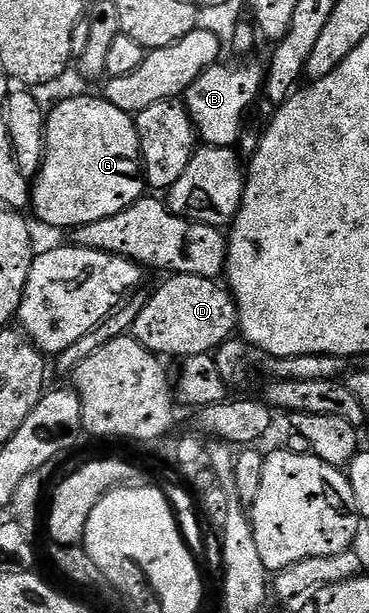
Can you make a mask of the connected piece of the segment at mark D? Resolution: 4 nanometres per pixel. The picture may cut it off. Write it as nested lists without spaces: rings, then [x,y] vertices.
[[[175,273],[165,279],[167,281],[154,294],[151,292],[147,296],[144,311],[136,315],[132,330],[132,336],[149,353],[177,359],[213,354],[215,349],[235,336],[238,329],[238,304],[221,280],[183,273]]]

